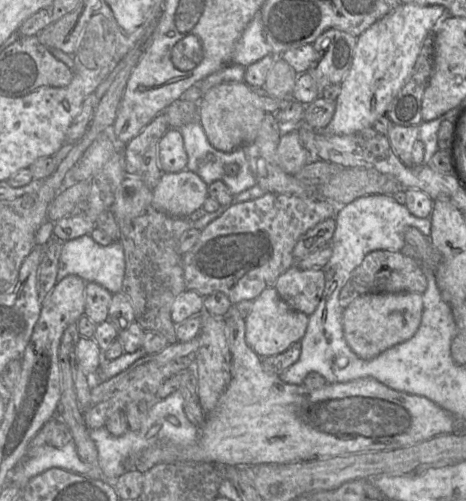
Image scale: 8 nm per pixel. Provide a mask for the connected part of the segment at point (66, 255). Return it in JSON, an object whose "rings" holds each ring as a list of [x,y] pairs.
{"rings":[[[89,235],[68,240],[63,243],[58,263],[56,283],[67,275],[78,275],[85,282],[95,282],[115,294],[121,291],[125,272],[125,257],[122,243],[117,240],[111,244],[102,246],[96,243]]]}

